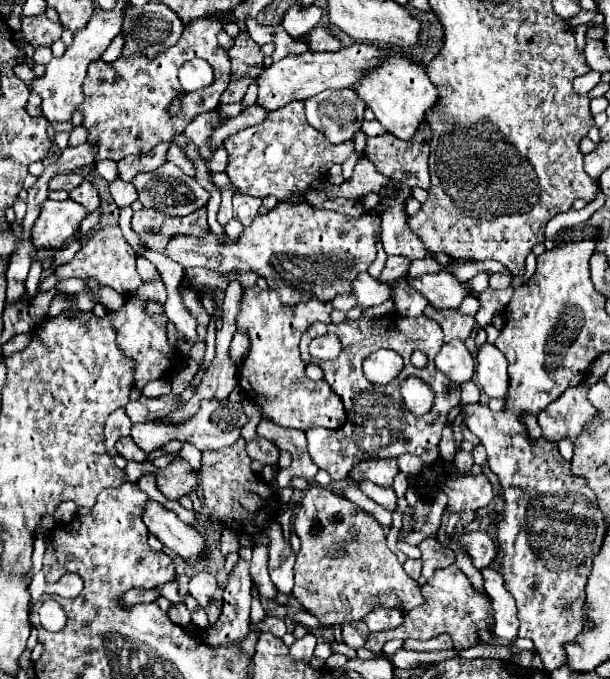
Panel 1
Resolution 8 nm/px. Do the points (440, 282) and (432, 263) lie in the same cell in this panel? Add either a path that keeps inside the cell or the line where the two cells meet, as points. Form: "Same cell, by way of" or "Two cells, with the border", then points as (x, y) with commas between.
Two cells, with the border (407, 274), (408, 277), (421, 277), (421, 275), (425, 275), (425, 273), (435, 274), (440, 273), (441, 271)

